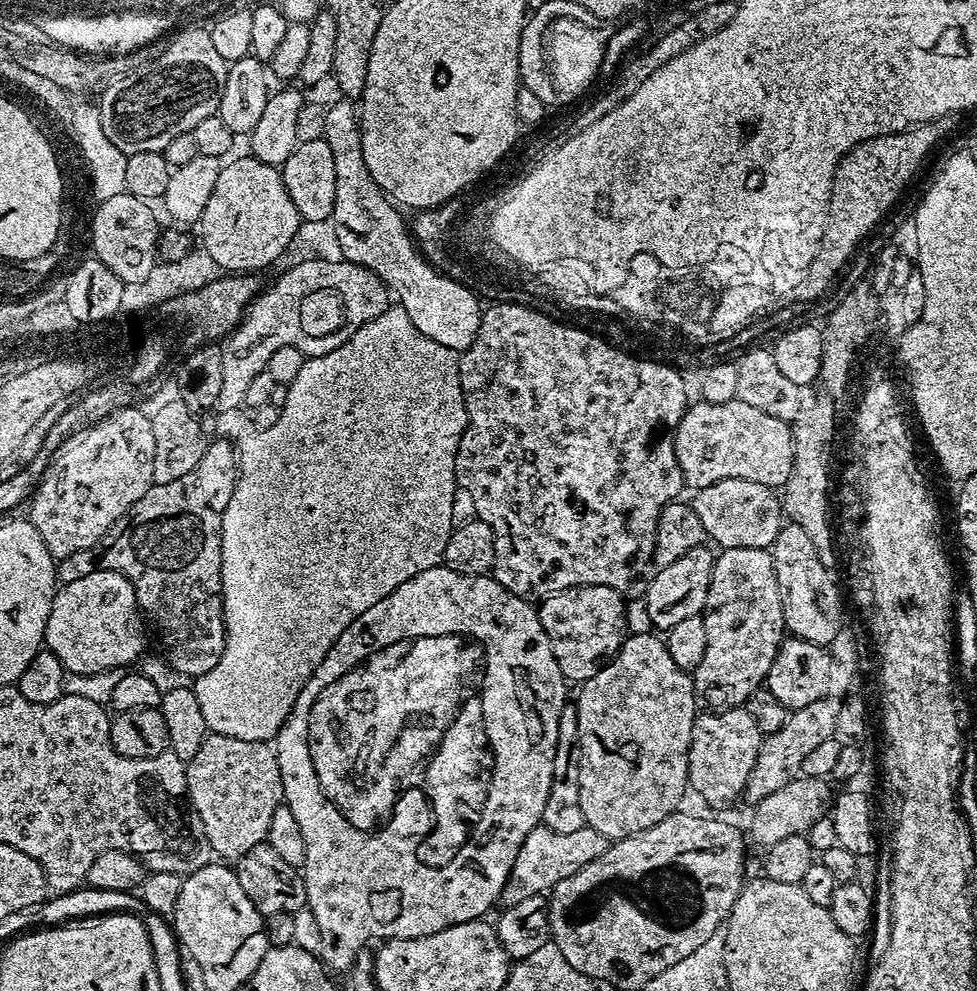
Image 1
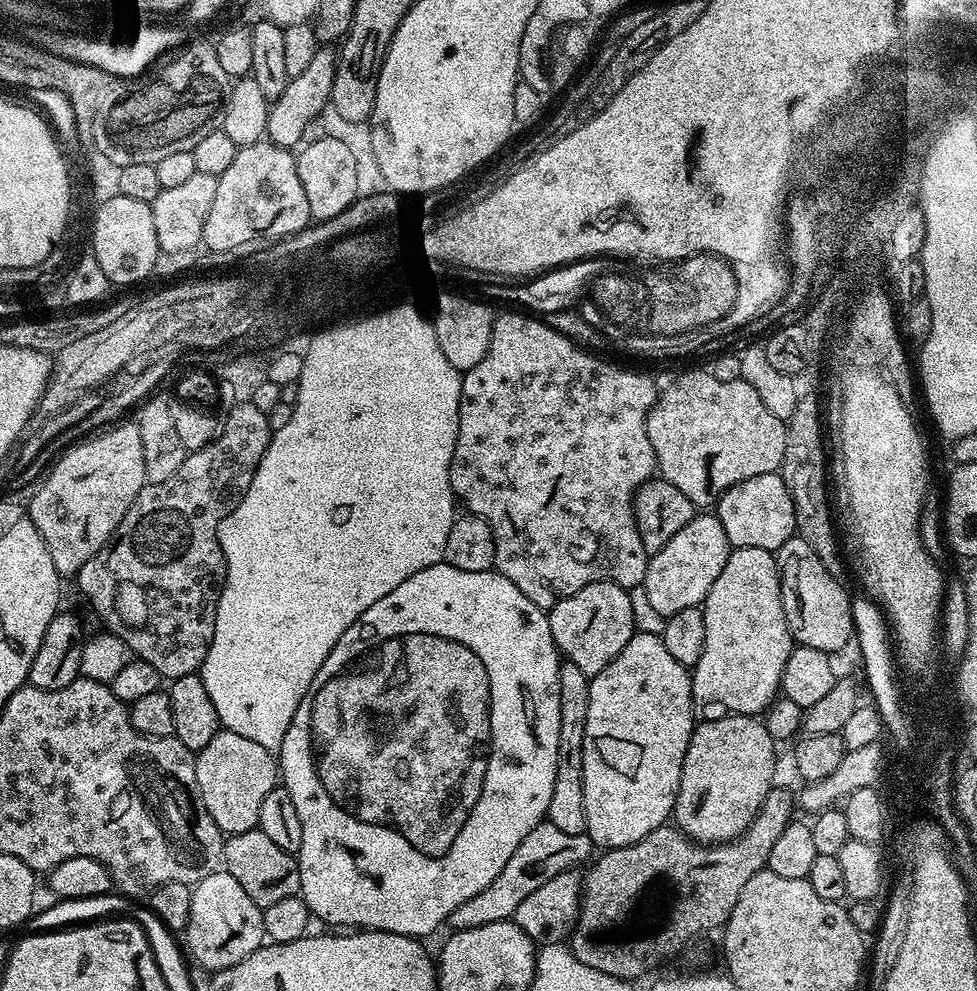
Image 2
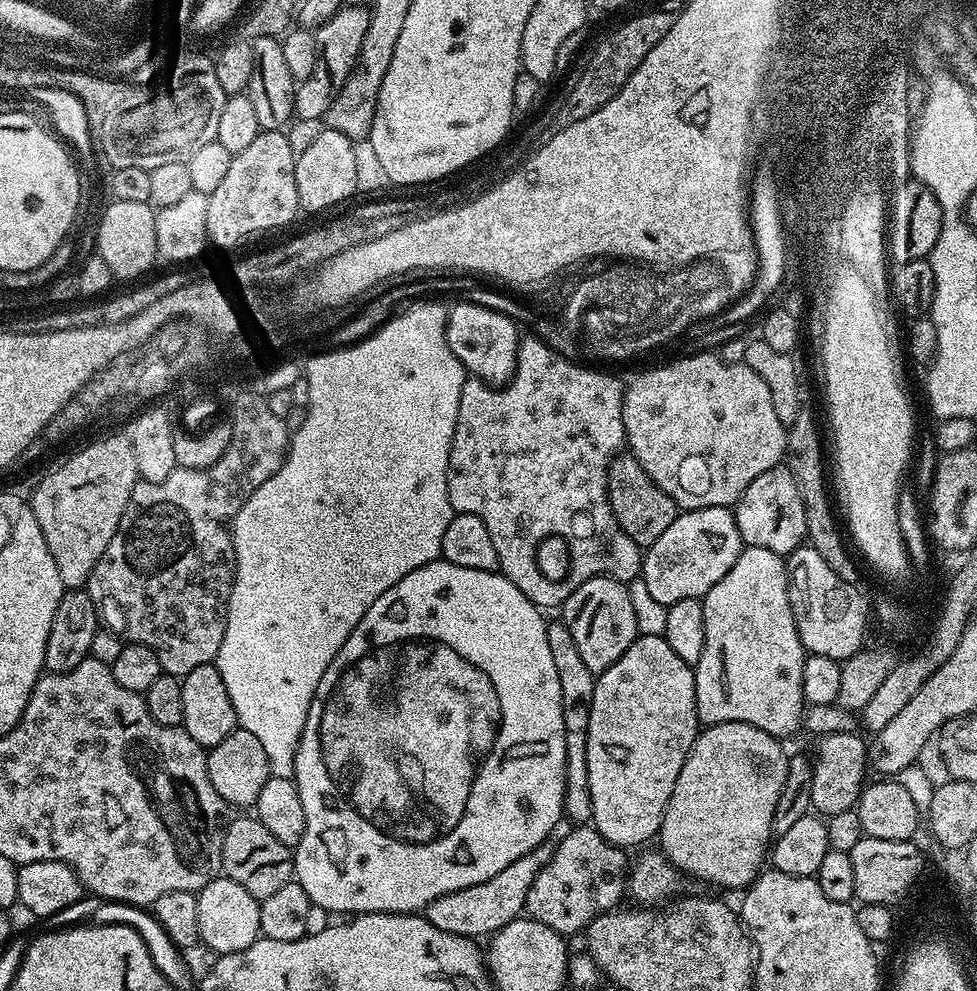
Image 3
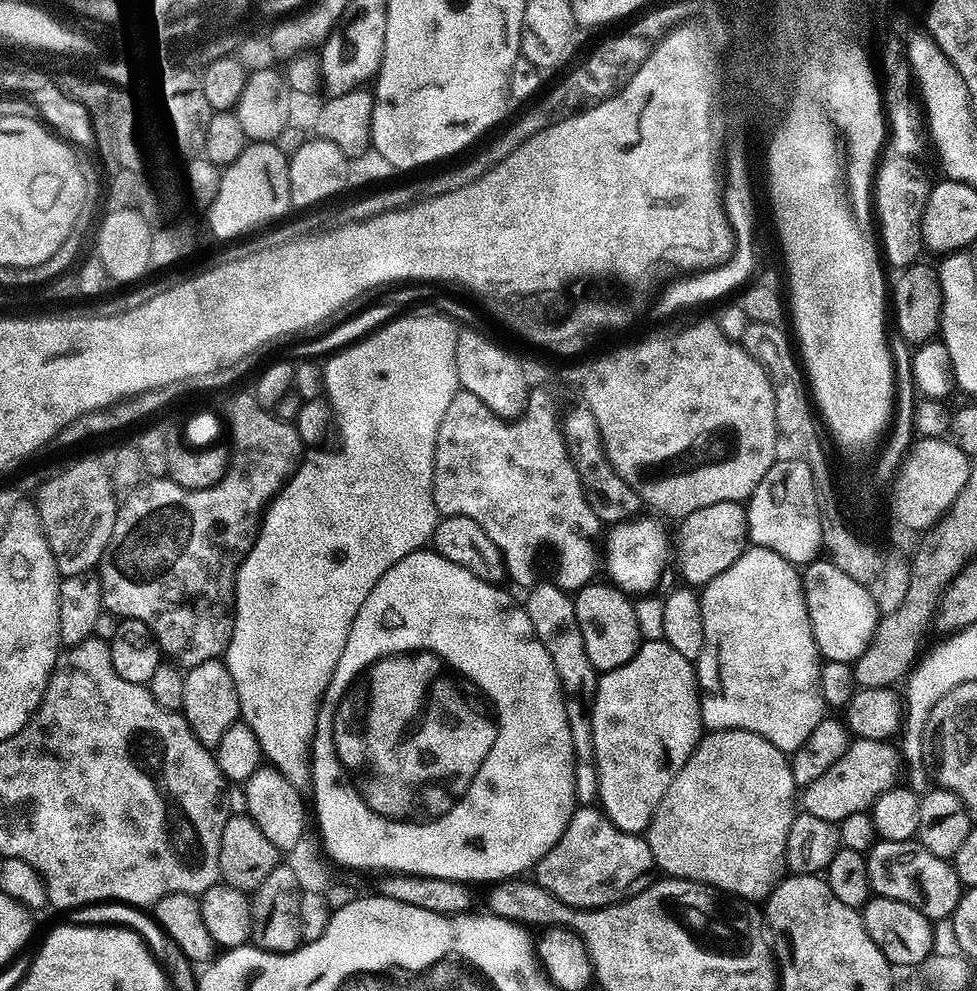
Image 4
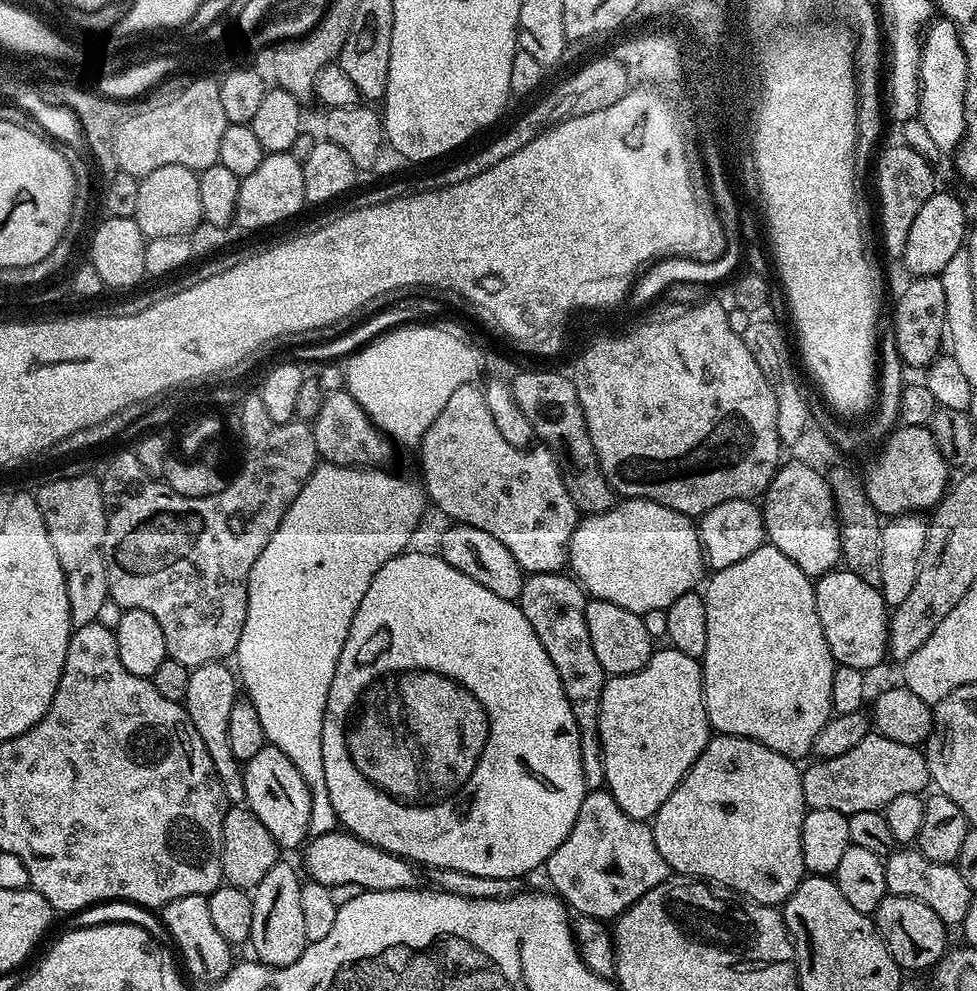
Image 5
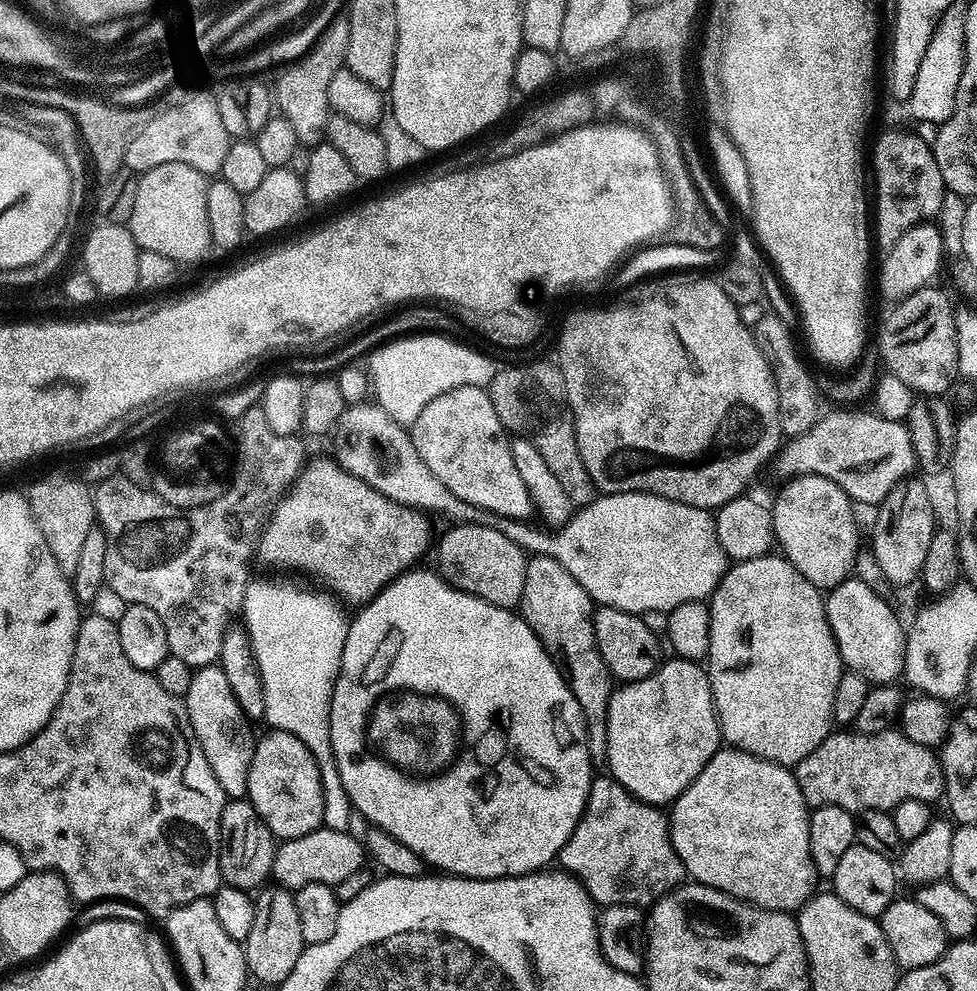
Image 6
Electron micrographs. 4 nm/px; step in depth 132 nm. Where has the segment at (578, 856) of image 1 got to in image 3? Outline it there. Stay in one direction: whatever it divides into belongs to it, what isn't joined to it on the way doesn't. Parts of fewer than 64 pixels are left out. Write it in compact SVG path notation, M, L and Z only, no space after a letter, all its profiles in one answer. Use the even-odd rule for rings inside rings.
M551 843L540 844L530 854L518 858L518 862L510 862L510 866L502 870L502 874L494 874L494 878L486 882L478 882L450 894L442 894L442 898L434 898L434 902L430 902L426 909L426 919L446 934L469 938L491 937L493 932L510 921L521 919L526 894L542 866L546 866L546 862L552 857L552 849Z

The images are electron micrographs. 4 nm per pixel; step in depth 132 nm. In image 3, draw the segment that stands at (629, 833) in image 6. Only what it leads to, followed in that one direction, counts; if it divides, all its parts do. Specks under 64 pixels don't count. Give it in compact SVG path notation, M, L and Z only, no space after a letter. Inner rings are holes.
M576 826L571 829L552 849L552 857L542 866L540 873L534 878L530 890L526 894L524 912L531 919L542 922L542 926L550 926L550 930L571 938L575 932L583 933L588 924L604 912L615 909L616 904L626 896L626 877L630 871L630 860L625 849L617 848L592 826Z

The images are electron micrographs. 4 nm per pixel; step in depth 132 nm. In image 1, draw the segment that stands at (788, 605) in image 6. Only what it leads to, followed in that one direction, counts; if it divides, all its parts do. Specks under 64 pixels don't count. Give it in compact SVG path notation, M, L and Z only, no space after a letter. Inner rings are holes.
M726 548L712 561L710 590L706 594L703 618L706 622L706 655L698 662L694 673L697 697L717 688L729 696L729 701L743 702L755 688L767 681L768 671L786 636L784 607L780 601L780 587L774 570L772 553L766 548Z

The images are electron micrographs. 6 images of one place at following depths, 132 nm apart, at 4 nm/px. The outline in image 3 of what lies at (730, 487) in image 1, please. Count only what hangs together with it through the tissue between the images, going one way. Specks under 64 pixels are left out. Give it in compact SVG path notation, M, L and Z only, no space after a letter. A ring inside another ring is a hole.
M777 466L766 470L766 474L758 474L758 478L746 486L736 501L734 511L740 538L745 545L774 550L778 555L787 557L788 553L805 543L808 535L806 510L792 472L786 466Z

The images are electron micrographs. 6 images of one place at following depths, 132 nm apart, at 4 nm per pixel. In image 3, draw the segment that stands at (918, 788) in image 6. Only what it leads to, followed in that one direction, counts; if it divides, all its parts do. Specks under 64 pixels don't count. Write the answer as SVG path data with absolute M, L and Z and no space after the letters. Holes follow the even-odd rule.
M839 732L819 737L820 749L816 752L816 760L812 764L812 782L808 785L808 799L811 807L821 817L842 814L842 810L853 810L861 792L866 787L864 771L870 768L868 744L856 732Z

